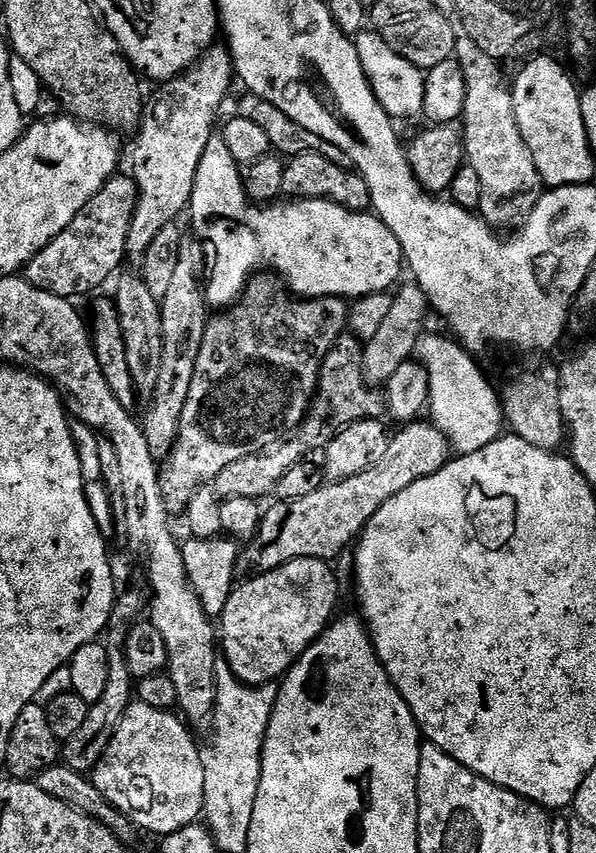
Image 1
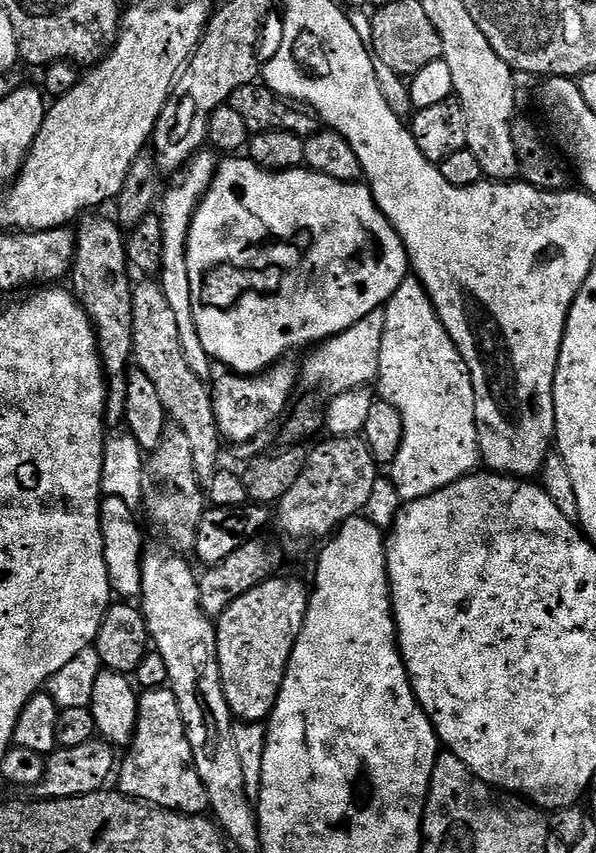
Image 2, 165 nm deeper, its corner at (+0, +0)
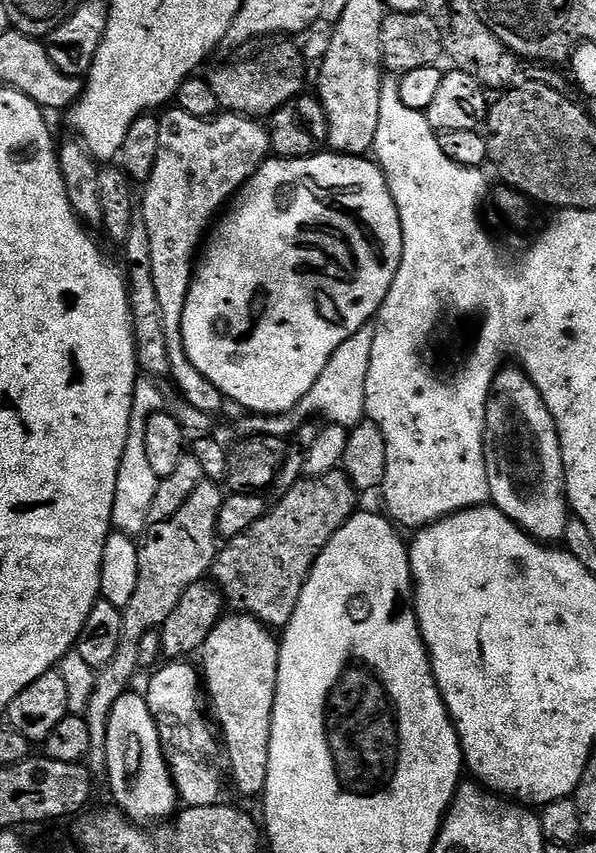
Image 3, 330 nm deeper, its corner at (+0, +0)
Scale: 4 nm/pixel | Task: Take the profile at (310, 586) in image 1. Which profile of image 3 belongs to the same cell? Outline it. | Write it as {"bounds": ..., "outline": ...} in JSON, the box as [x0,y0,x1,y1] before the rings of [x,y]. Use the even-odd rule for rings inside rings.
{"bounds":[198,614,280,797],"outline":[[[228,614],[210,630],[198,653],[202,684],[220,723],[218,732],[222,737],[226,768],[232,771],[232,782],[244,796],[259,797],[266,786],[280,665],[280,646],[277,637],[272,636],[275,636],[273,629],[261,620]]]}

